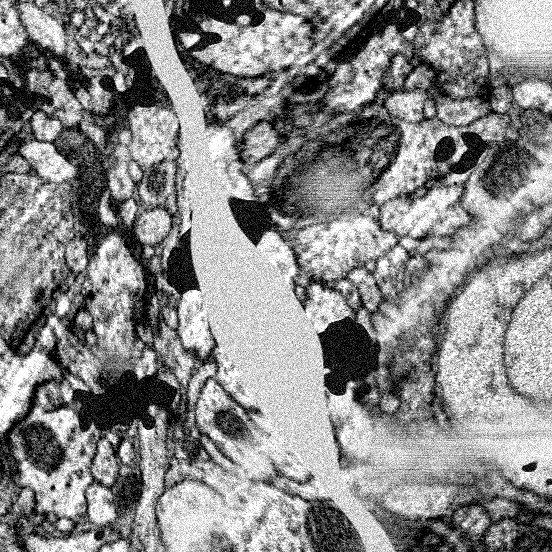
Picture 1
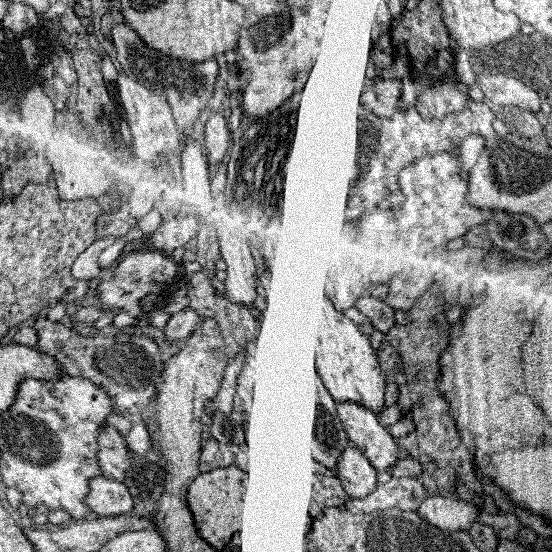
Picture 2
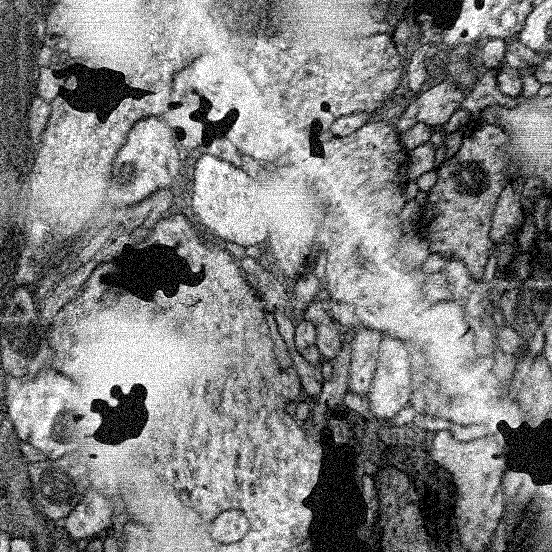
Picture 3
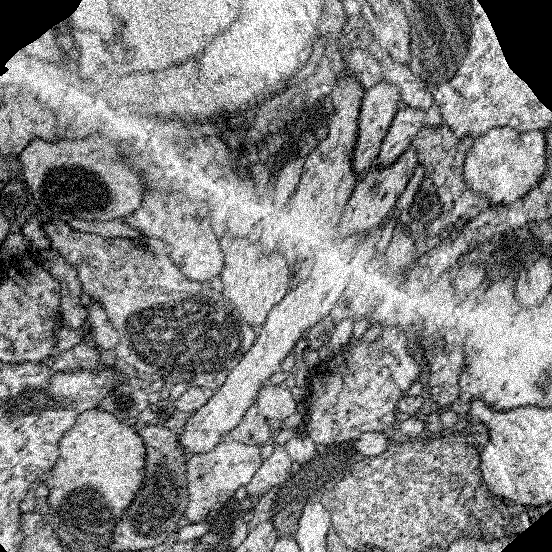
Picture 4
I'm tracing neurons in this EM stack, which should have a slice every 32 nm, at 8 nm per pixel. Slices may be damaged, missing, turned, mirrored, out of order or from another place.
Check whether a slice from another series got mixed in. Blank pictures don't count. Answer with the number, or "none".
3

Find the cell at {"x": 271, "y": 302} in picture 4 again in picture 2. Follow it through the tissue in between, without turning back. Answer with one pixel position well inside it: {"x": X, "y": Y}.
{"x": 344, "y": 271}

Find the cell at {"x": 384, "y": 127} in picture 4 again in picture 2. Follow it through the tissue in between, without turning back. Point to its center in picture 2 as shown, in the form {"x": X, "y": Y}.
{"x": 360, "y": 426}

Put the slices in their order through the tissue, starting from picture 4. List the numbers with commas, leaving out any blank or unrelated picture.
4, 1, 2

